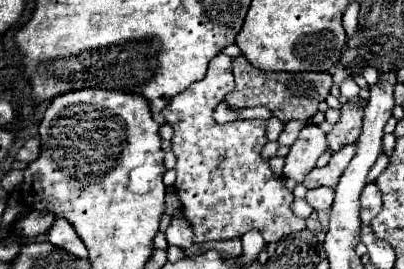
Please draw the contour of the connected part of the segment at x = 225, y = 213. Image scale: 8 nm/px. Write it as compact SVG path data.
M219 53L215 59L211 59L209 69L207 69L207 75L205 75L201 81L197 81L197 83L193 83L191 87L187 87L187 89L185 89L183 93L179 93L177 97L173 97L173 99L169 101L169 105L161 111L161 115L165 117L165 121L167 121L167 119L181 119L179 123L175 123L175 127L173 127L173 139L171 139L171 151L173 151L175 157L177 157L177 165L175 165L175 171L177 171L175 191L177 191L179 201L181 201L181 205L183 205L183 215L185 215L185 219L187 219L189 223L195 223L195 225L205 223L205 227L199 227L199 229L205 229L205 231L197 231L197 239L199 239L199 241L209 241L209 239L213 239L213 241L233 239L233 237L245 235L245 233L251 231L251 229L257 229L267 243L277 243L277 241L281 241L283 237L287 237L287 235L291 235L291 233L295 233L295 231L305 229L305 219L297 217L297 215L291 211L291 205L293 205L293 199L295 199L295 197L293 197L293 193L285 187L283 177L273 175L273 171L271 171L271 167L269 167L269 161L261 159L261 147L267 143L267 139L265 139L265 121L259 121L259 119L255 119L255 121L253 121L253 119L239 119L239 121L235 121L235 123L225 123L225 125L215 123L215 119L213 119L213 109L215 109L217 103L223 101L225 95L231 93L233 89L235 89L235 81L233 81L233 71L231 71L231 57Z

